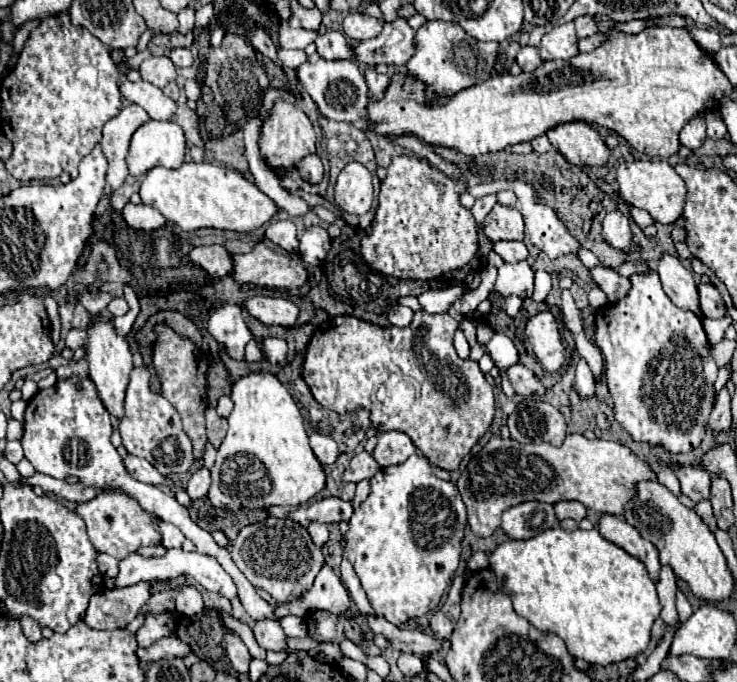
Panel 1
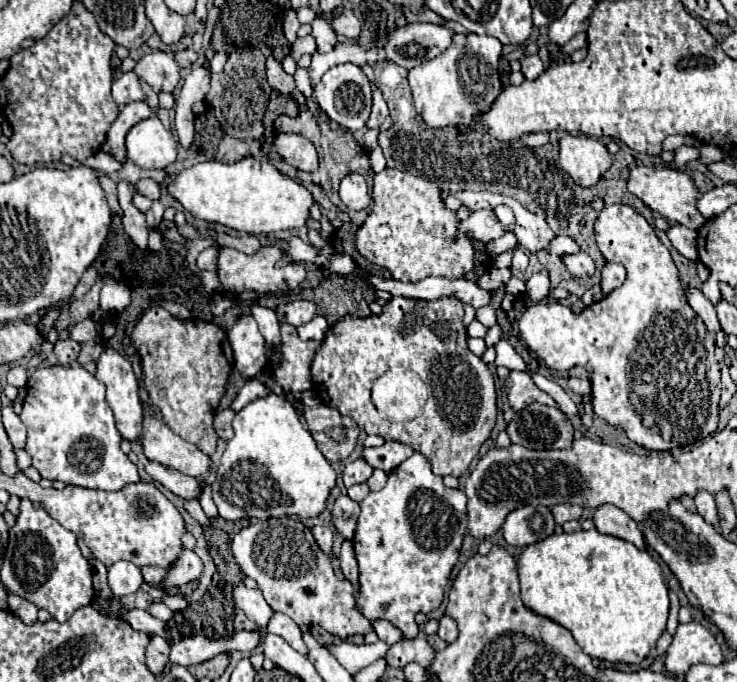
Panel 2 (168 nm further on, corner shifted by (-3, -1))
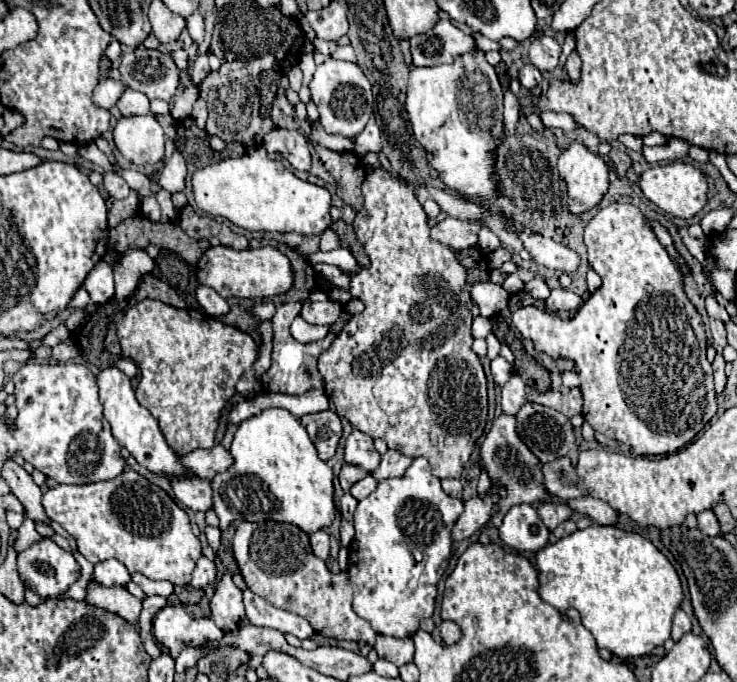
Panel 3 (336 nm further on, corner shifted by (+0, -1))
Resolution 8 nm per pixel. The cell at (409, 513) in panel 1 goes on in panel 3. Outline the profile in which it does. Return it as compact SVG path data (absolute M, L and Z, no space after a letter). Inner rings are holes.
M414 458L400 478L382 480L370 496L358 502L354 512L356 534L348 548L348 576L354 588L352 608L360 618L372 624L376 634L406 638L418 630L422 618L432 616L438 582L452 552L452 528L462 510L462 500L448 496L440 488L440 478L434 478L426 458ZM402 544L426 556L426 574L418 578L414 588L410 588L410 580L414 580L410 572L412 560L408 552L400 552Z

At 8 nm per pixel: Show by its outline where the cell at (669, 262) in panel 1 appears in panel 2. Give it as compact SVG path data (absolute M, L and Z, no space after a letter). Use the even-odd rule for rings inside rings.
M687 288L687 300L689 300L689 306L693 306L693 310L697 312L697 316L705 322L707 330L709 332L719 332L721 326L719 326L719 320L717 320L717 312L715 312L715 306L701 294L701 290L697 288Z

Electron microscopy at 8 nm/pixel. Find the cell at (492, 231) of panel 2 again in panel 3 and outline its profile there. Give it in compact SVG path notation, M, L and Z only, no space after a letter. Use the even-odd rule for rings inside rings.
M448 216L444 222L432 226L432 240L438 240L442 244L452 246L456 252L476 246L478 242L478 232L482 230L482 226L478 226L476 222L466 222L466 220L458 220Z

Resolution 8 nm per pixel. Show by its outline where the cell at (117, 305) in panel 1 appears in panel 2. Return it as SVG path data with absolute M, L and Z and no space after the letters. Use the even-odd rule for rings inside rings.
M103 276L103 288L99 292L99 306L105 312L121 312L129 306L129 288L111 276Z

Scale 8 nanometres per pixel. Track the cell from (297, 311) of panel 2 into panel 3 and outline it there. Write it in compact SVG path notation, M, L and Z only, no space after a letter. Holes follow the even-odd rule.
M334 300L326 302L302 302L302 312L300 316L310 322L310 324L334 324L336 318L340 316L340 304Z

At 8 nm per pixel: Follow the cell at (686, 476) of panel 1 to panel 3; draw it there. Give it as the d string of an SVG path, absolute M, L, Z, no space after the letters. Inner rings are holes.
M702 510L702 514L698 514L698 528L706 536L718 536L720 534L720 524L718 524L712 510Z

